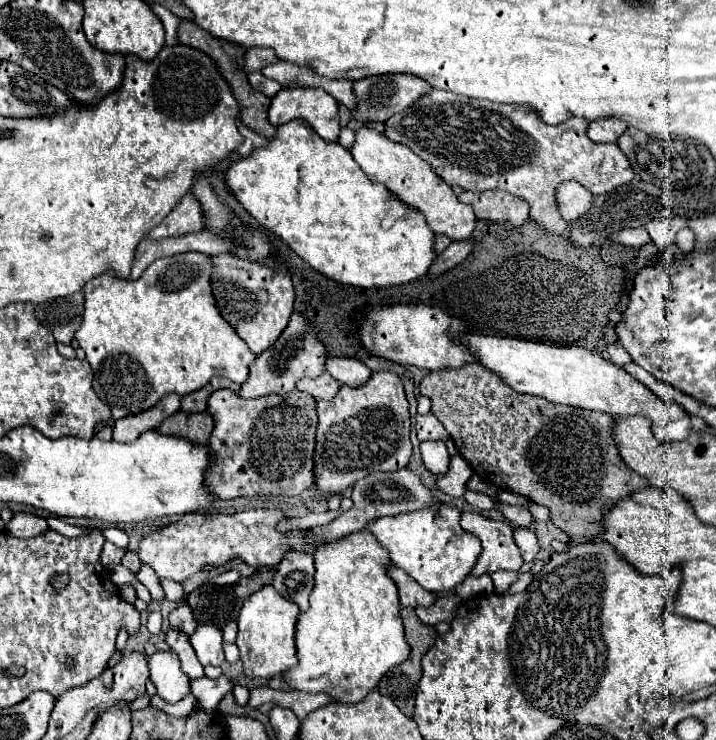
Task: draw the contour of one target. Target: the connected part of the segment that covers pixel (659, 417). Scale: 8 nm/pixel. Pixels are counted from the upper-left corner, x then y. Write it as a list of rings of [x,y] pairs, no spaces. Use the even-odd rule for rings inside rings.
[[[463,333],[461,343],[465,343],[473,357],[477,357],[479,365],[499,375],[499,379],[503,379],[503,383],[517,393],[543,397],[551,403],[601,411],[613,417],[645,415],[653,423],[653,435],[663,443],[685,441],[691,433],[689,415],[681,409],[681,405],[659,399],[643,383],[605,361],[599,353],[591,353],[583,347],[555,347],[515,337],[485,337],[477,333]]]

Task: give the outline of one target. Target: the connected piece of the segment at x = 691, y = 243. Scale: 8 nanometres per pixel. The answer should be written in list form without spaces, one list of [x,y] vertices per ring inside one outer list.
[[[689,227],[683,229],[683,231],[679,231],[679,249],[683,253],[691,253],[693,247],[695,247],[695,233]]]

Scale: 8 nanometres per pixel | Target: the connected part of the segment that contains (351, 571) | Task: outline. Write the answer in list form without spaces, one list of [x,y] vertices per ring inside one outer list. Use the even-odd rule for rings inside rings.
[[[365,529],[355,531],[355,533],[351,533],[351,535],[347,535],[347,537],[339,539],[339,541],[331,541],[331,543],[325,543],[325,545],[317,547],[315,553],[313,553],[313,559],[315,559],[315,569],[317,569],[317,571],[315,571],[315,587],[313,587],[311,597],[309,597],[311,607],[309,607],[309,611],[301,613],[301,615],[299,615],[299,621],[297,621],[295,645],[297,645],[299,663],[297,663],[293,669],[289,669],[289,671],[285,673],[285,681],[287,681],[293,689],[297,689],[297,691],[305,691],[305,693],[327,693],[327,695],[337,697],[339,703],[357,703],[357,701],[365,699],[365,697],[377,687],[377,683],[381,681],[381,677],[383,677],[391,667],[403,663],[403,661],[407,659],[407,655],[409,655],[409,645],[407,645],[407,641],[405,641],[403,623],[401,623],[401,615],[399,615],[401,603],[399,603],[399,595],[397,595],[397,585],[395,585],[395,581],[389,577],[391,559],[389,559],[389,555],[387,555],[387,551],[383,551],[383,547],[379,547],[377,539],[375,539],[373,535],[369,535],[369,531],[365,531]]]

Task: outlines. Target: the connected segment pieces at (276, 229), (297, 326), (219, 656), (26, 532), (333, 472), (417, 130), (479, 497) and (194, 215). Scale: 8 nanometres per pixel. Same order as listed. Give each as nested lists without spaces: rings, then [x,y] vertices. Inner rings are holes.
[[[303,119],[279,125],[275,137],[265,147],[257,147],[249,157],[235,161],[225,171],[225,183],[253,219],[281,237],[315,271],[337,283],[363,289],[409,283],[427,275],[427,269],[437,257],[433,251],[435,233],[429,229],[425,217],[403,205],[381,183],[369,181],[345,147],[323,143]]]
[[[293,313],[287,329],[281,333],[281,337],[277,339],[277,343],[263,351],[261,355],[257,355],[255,363],[249,367],[249,379],[247,383],[241,385],[241,389],[237,391],[239,397],[243,399],[255,399],[255,397],[263,397],[263,395],[271,395],[271,393],[289,393],[295,389],[295,383],[303,377],[317,377],[319,373],[323,373],[325,369],[325,347],[321,341],[317,341],[315,333],[309,331],[307,321],[299,315]]]
[[[199,625],[195,629],[195,633],[189,637],[189,641],[203,667],[223,665],[223,661],[225,661],[223,647],[221,647],[223,635],[215,625]]]
[[[17,513],[13,515],[13,519],[5,525],[7,533],[13,537],[35,537],[41,535],[43,531],[49,531],[49,525],[43,517],[37,515],[29,515],[29,513]]]
[[[377,371],[361,387],[341,387],[333,401],[317,401],[315,491],[341,495],[371,471],[395,471],[411,457],[409,403],[403,383],[393,371]]]
[[[431,89],[423,95],[417,103],[407,107],[385,121],[385,135],[391,141],[411,147],[415,155],[427,161],[435,173],[449,185],[461,187],[467,191],[487,191],[487,189],[503,189],[515,197],[521,197],[529,203],[529,219],[539,223],[545,231],[565,235],[567,225],[557,213],[555,207],[555,187],[563,181],[579,181],[587,191],[601,195],[613,191],[619,185],[631,183],[635,177],[627,157],[615,143],[599,145],[593,143],[585,131],[589,121],[587,119],[569,119],[559,125],[545,125],[535,111],[529,107],[515,107],[515,105],[499,105],[483,99],[471,99],[463,95],[455,95],[443,89]]]
[[[467,491],[463,497],[465,497],[465,501],[467,501],[471,507],[475,507],[475,509],[483,509],[483,511],[493,509],[493,501],[491,501],[485,493],[473,493],[473,491]]]
[[[185,195],[179,205],[153,229],[149,231],[149,239],[165,239],[165,237],[179,237],[187,233],[203,231],[203,211],[197,199]]]

